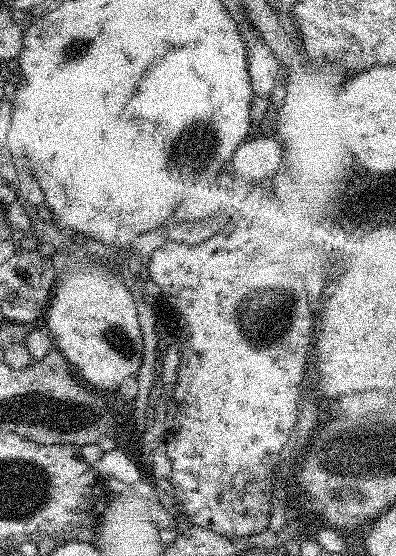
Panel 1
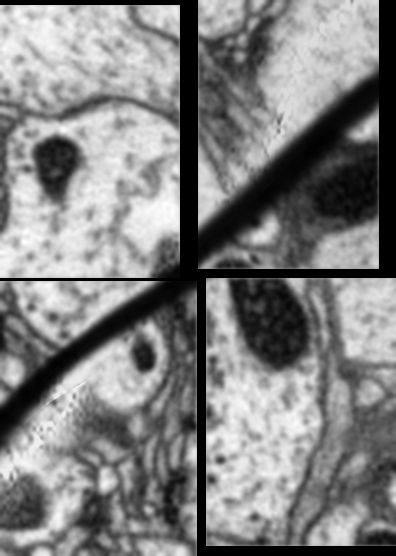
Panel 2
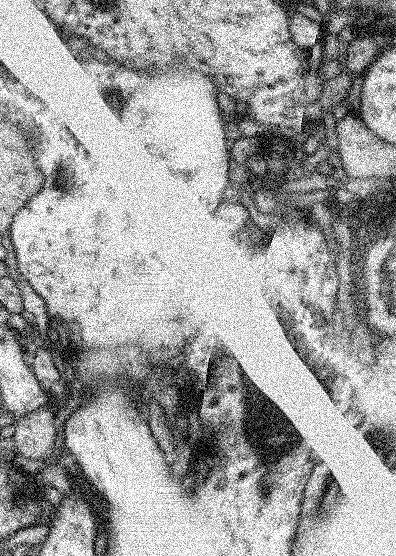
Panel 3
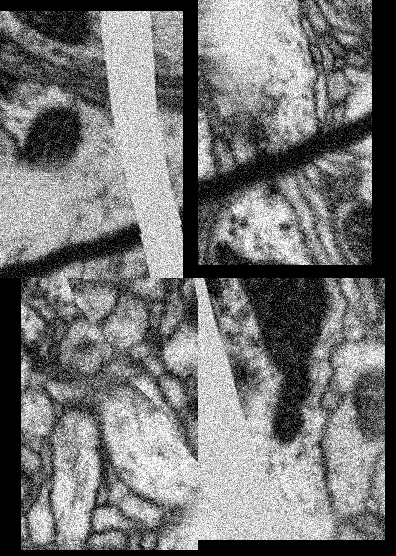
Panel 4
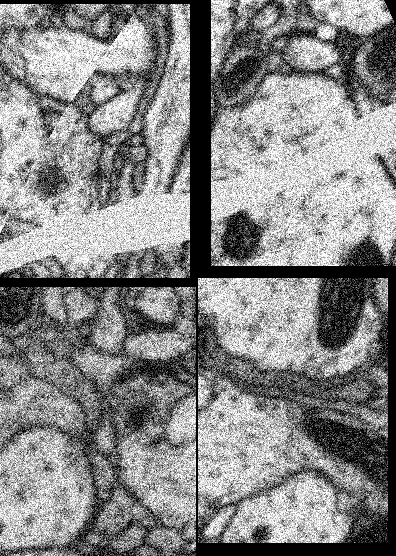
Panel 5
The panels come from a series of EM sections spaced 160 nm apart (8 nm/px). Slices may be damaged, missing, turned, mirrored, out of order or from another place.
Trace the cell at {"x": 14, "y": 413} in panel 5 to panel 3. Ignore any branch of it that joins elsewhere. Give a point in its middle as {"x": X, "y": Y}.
{"x": 362, "y": 157}

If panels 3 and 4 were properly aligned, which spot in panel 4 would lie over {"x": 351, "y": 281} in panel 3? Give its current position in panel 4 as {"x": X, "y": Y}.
{"x": 341, "y": 243}

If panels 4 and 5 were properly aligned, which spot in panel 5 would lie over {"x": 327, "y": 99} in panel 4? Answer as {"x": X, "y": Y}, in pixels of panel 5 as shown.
{"x": 126, "y": 485}

